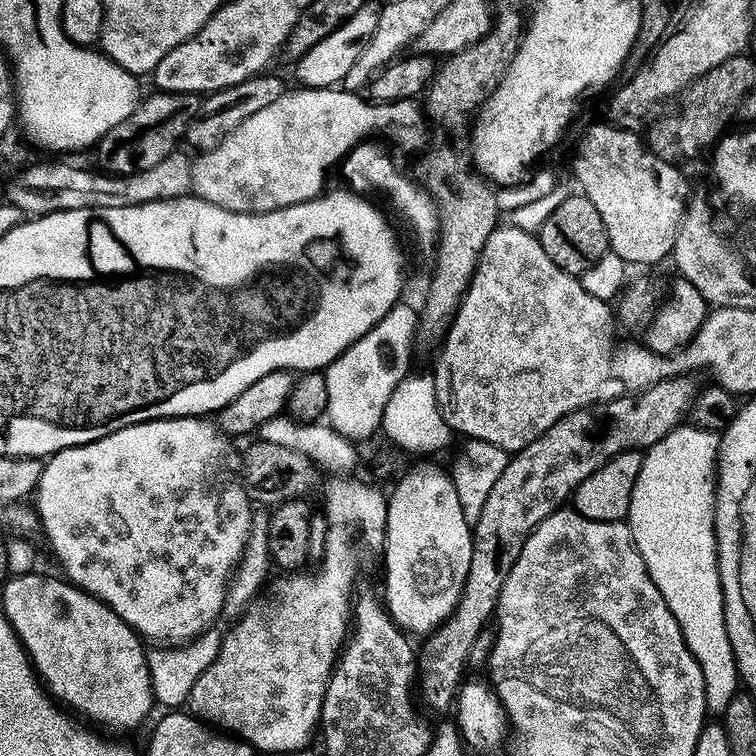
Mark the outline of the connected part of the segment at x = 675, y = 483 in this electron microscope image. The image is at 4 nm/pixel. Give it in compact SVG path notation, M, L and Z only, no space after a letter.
M681 426L662 438L653 448L643 453L642 470L638 482L634 482L634 494L630 498L630 510L626 517L632 531L638 554L646 562L646 570L658 586L670 614L682 630L682 638L694 654L694 662L702 666L702 682L706 690L708 712L722 714L730 706L730 698L741 691L742 681L736 668L734 650L730 646L730 634L726 634L724 595L716 561L716 478L718 475L718 436L701 428Z

